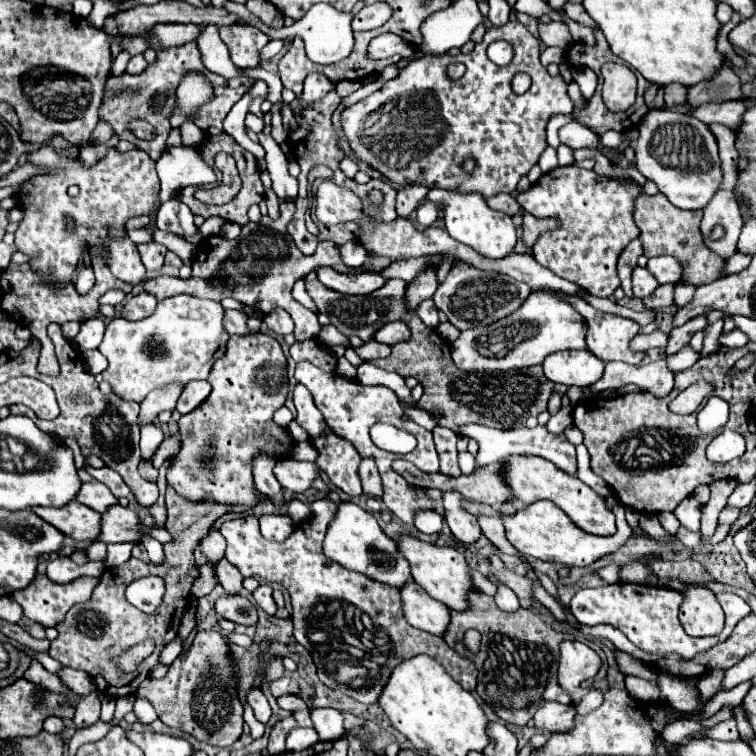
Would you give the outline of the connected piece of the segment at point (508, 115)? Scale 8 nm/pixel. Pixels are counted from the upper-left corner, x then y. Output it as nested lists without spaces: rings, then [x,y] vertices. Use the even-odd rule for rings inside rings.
[[[507,22],[501,28],[489,28],[485,40],[475,44],[475,50],[467,56],[445,54],[413,60],[393,80],[387,80],[377,92],[341,112],[341,126],[345,138],[359,160],[379,170],[393,184],[399,186],[423,184],[427,188],[441,186],[477,190],[487,198],[501,192],[511,194],[515,192],[519,178],[527,174],[533,164],[537,164],[541,152],[547,146],[545,140],[547,120],[553,114],[569,114],[573,108],[573,102],[567,96],[567,84],[561,80],[561,76],[551,78],[547,74],[547,70],[539,64],[539,54],[541,54],[539,40],[533,38],[531,32],[521,22]],[[495,40],[511,42],[511,46],[515,48],[513,62],[505,68],[495,66],[485,54],[487,46]],[[455,62],[463,62],[467,66],[467,72],[459,80],[447,76],[447,66]],[[517,72],[529,72],[529,76],[533,78],[531,88],[525,94],[515,94],[511,88],[511,80]],[[465,156],[473,156],[477,160],[477,166],[471,174],[461,170],[461,162]]]

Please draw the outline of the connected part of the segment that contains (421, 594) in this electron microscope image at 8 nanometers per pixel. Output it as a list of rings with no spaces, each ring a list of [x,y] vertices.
[[[409,580],[405,586],[401,586],[401,602],[403,602],[403,614],[405,620],[429,634],[443,636],[447,624],[449,624],[449,608],[443,602],[433,600],[425,590]]]

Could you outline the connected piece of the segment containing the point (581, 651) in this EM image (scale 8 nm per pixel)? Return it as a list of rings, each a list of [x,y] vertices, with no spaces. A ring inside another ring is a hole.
[[[563,640],[559,644],[559,652],[557,680],[559,686],[571,696],[571,706],[577,706],[583,698],[579,684],[599,672],[601,658],[595,650],[577,640]]]

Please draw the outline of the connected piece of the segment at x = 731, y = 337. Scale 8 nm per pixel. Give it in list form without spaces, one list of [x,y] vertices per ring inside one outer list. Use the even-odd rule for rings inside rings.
[[[735,328],[731,334],[721,334],[719,342],[721,342],[723,346],[727,346],[727,348],[741,348],[741,346],[745,346],[745,344],[749,342],[749,338],[747,338],[741,330]]]

